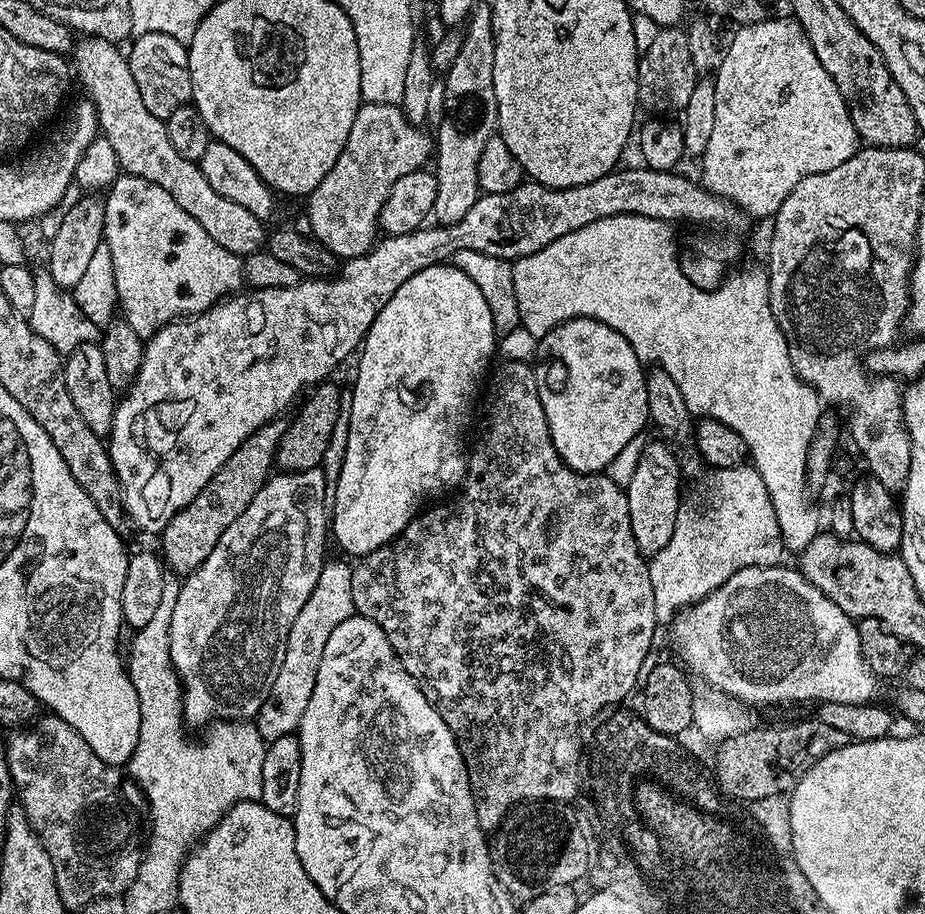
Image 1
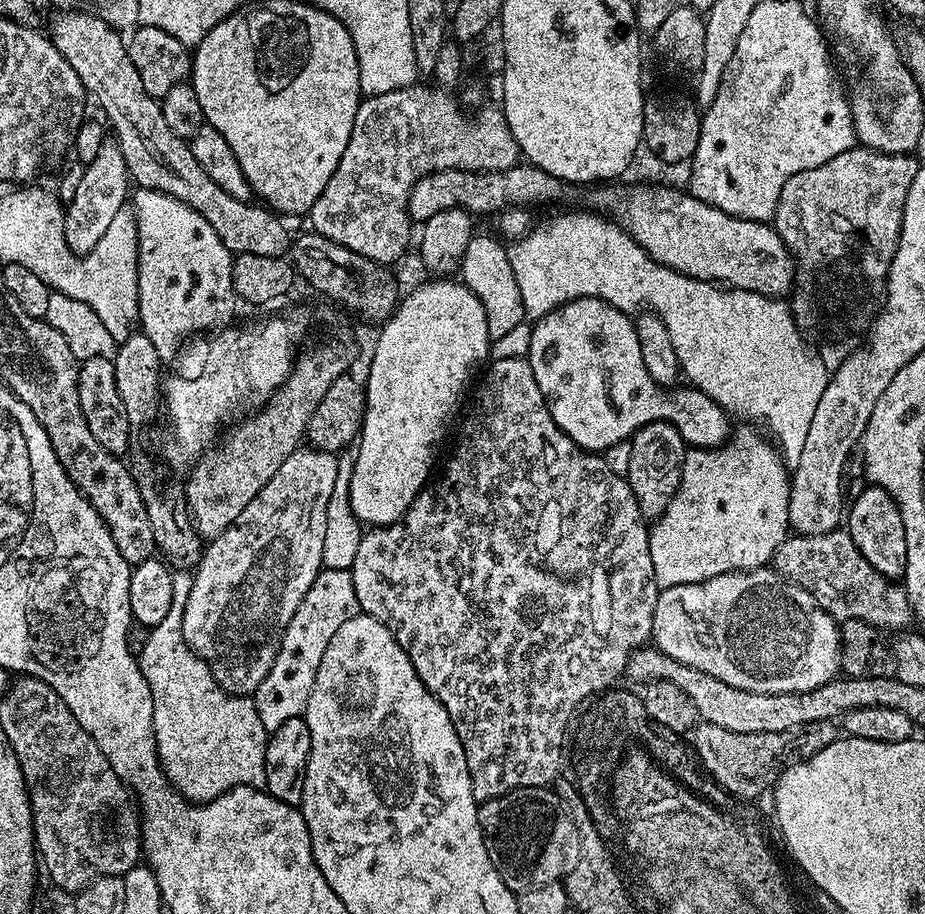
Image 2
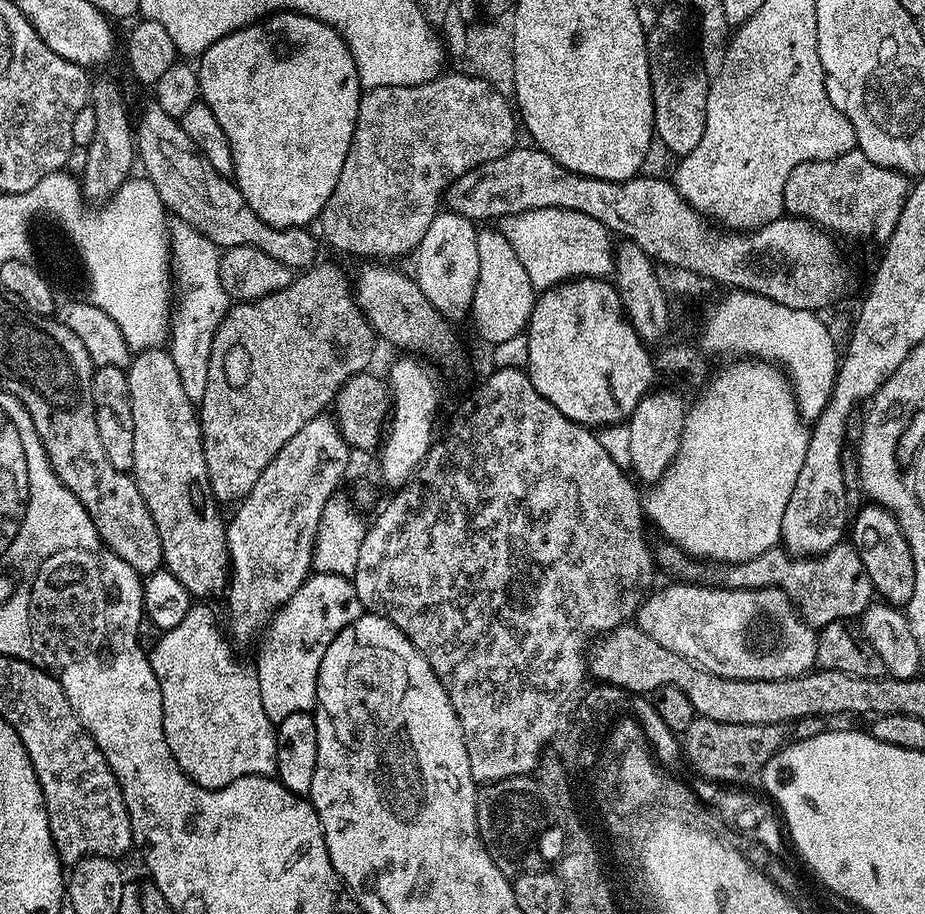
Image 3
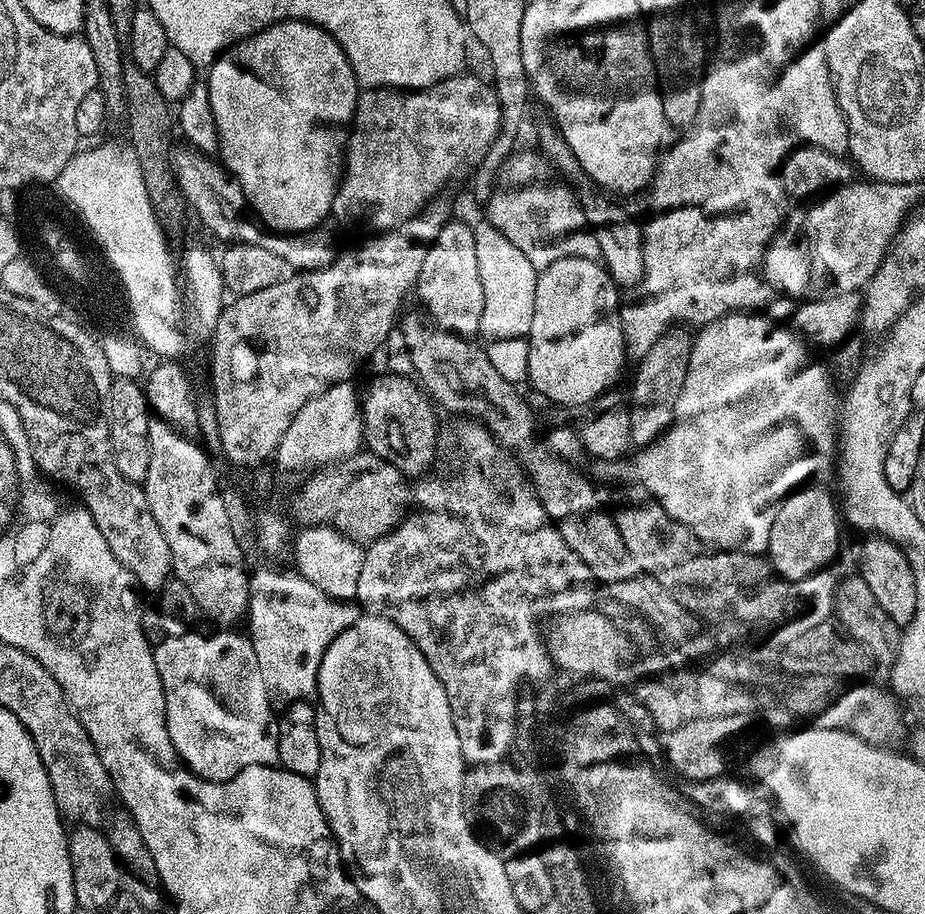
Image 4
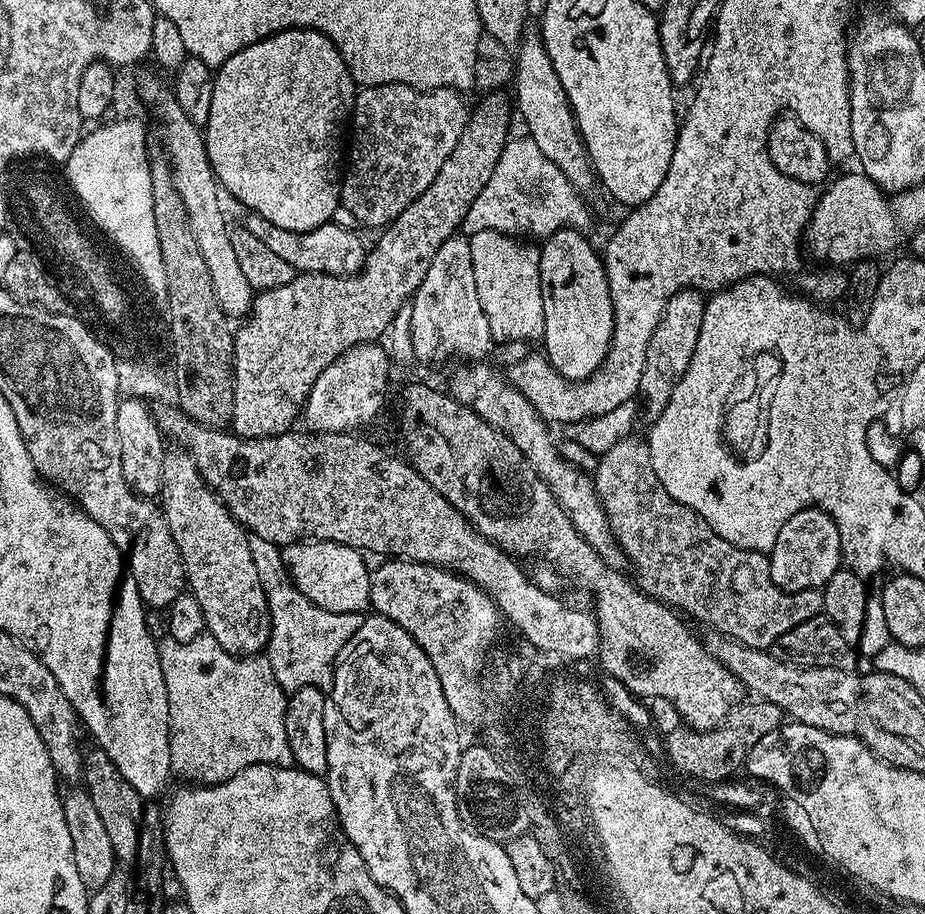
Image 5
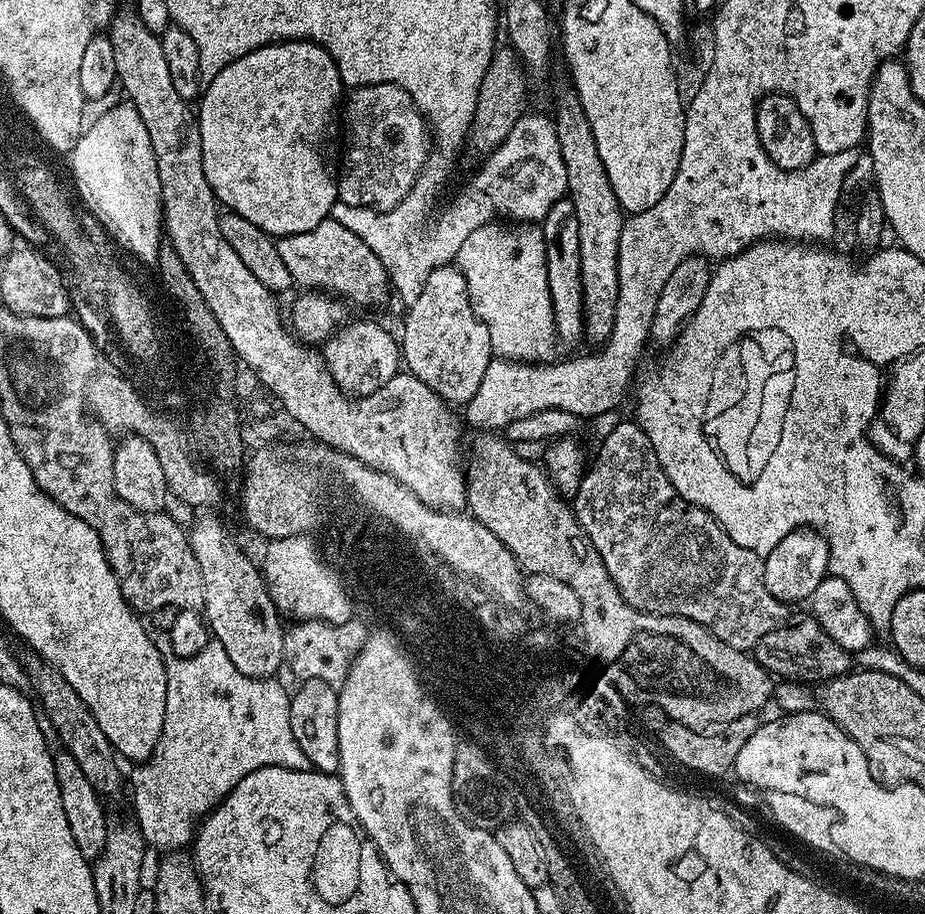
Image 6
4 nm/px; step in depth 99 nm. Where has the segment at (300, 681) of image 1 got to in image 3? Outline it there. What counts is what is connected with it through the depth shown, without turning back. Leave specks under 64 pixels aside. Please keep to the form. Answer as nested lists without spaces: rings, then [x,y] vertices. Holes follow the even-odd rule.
[[[313,571],[308,579],[302,582],[302,586],[298,586],[296,593],[276,611],[263,633],[264,645],[260,648],[260,657],[254,661],[258,686],[262,690],[262,706],[273,724],[280,725],[290,714],[311,713],[315,709],[318,670],[322,666],[322,658],[330,642],[334,642],[334,638],[342,629],[353,624],[359,616],[365,615],[365,612],[358,598],[356,585],[349,577],[318,571]]]

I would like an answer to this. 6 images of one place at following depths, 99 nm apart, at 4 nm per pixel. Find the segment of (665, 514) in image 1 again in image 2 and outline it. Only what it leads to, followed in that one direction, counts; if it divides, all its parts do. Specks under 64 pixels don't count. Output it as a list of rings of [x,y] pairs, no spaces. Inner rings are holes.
[[[666,420],[648,423],[640,428],[632,436],[630,446],[630,466],[626,479],[631,486],[631,492],[645,519],[659,519],[666,506],[673,500],[676,488],[680,485],[682,466],[688,446],[678,434],[677,428]]]

